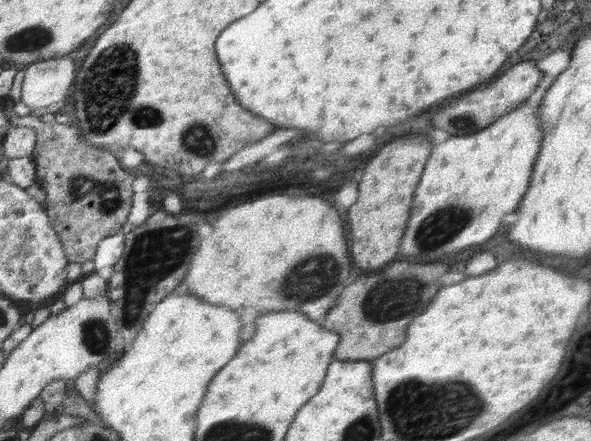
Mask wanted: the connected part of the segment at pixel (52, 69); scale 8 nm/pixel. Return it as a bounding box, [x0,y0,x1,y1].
[23,58,78,108]

